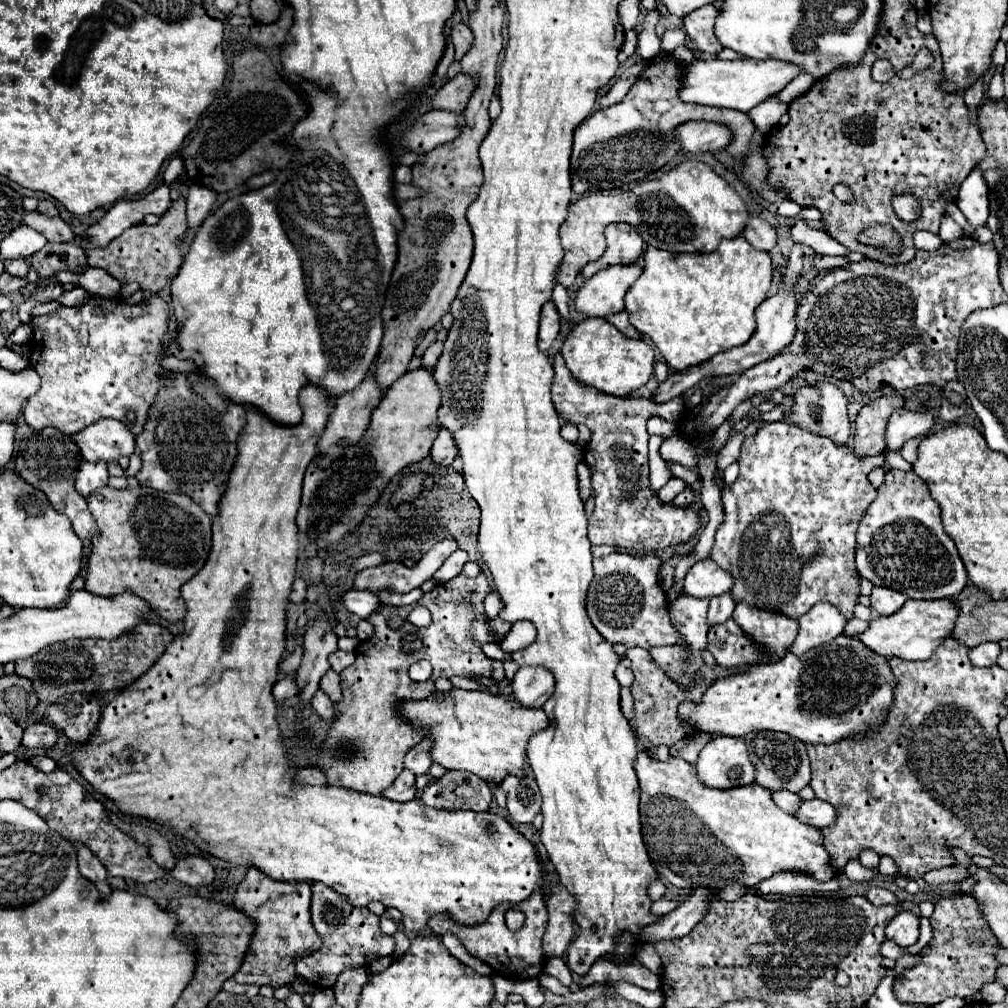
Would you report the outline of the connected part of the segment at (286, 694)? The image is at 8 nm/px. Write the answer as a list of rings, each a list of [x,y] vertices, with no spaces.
[[[291,677],[279,679],[279,681],[275,683],[275,687],[273,687],[273,697],[275,697],[275,701],[291,699],[291,697],[295,697],[295,693],[297,693],[297,685],[295,685],[295,681],[293,681]]]

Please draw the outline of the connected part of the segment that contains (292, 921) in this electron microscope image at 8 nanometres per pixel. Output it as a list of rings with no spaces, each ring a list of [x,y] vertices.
[[[251,867],[243,881],[237,887],[233,907],[245,911],[249,919],[253,919],[255,933],[251,935],[249,949],[239,971],[233,975],[237,983],[255,983],[255,985],[271,985],[281,987],[295,979],[295,961],[311,951],[319,949],[319,935],[311,925],[311,885],[307,881],[287,883],[275,881],[257,867]]]

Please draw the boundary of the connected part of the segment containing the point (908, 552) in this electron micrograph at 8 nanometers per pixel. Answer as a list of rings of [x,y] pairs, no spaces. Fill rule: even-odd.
[[[887,471],[877,499],[869,505],[857,529],[857,571],[877,587],[903,591],[911,599],[955,597],[967,583],[967,571],[945,533],[939,505],[913,471]]]

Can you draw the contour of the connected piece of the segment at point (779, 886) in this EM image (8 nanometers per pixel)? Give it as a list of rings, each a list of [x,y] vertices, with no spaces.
[[[779,873],[771,879],[765,879],[757,883],[757,891],[765,891],[765,895],[787,895],[791,891],[813,891],[813,893],[823,893],[823,891],[837,891],[839,883],[833,879],[831,883],[817,883],[815,879],[803,875],[803,873]]]

